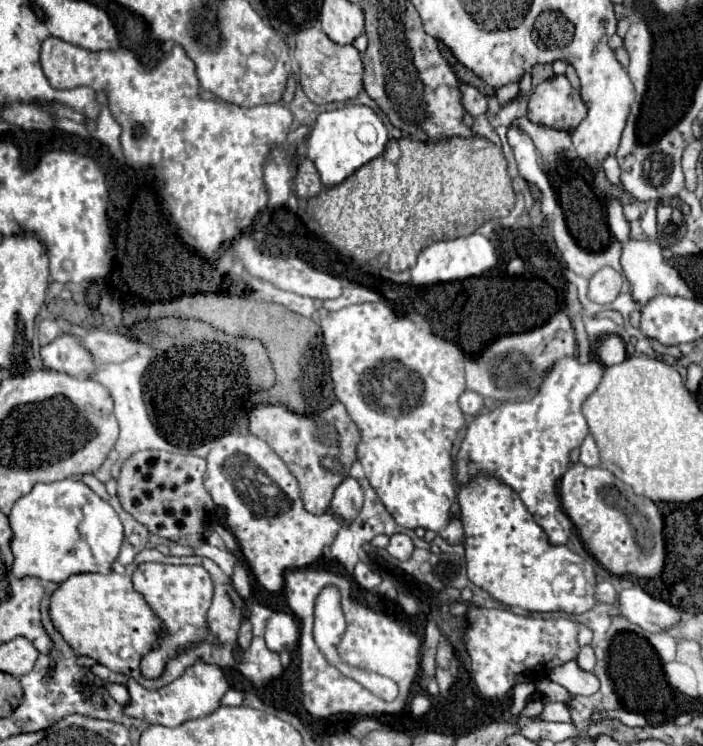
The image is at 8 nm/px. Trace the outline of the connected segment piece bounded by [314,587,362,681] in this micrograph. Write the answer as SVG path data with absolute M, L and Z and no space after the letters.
M326 587L318 601L316 601L316 615L314 615L314 639L324 657L340 669L344 675L362 681L362 671L360 669L344 669L344 661L340 661L340 655L336 651L340 637L344 633L344 613L340 605L340 593L336 587Z

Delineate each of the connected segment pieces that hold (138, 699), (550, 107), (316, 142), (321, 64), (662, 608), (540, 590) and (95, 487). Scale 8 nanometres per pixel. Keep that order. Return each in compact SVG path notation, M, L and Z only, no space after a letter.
M196 663L180 679L176 679L174 683L170 683L158 691L148 691L148 689L140 687L134 679L128 679L128 693L132 697L132 705L124 707L124 713L132 715L136 719L144 719L150 725L158 723L164 727L178 727L180 723L184 723L188 719L198 719L198 717L206 717L206 715L214 713L220 707L220 697L228 689L230 689L230 685L228 685L228 679L222 673L222 669L218 669L216 665Z
M554 75L552 79L542 81L528 101L528 119L536 125L546 125L552 129L572 132L587 115L588 107L582 103L580 93L570 85L566 75Z
M348 105L320 113L306 141L306 157L316 165L320 183L324 187L336 187L352 173L356 173L362 165L382 155L386 141L388 141L386 127L370 107Z
M308 27L296 33L296 47L294 47L294 59L300 65L300 83L306 93L306 97L316 105L326 103L342 103L348 99L354 99L364 87L362 87L362 75L364 65L362 57L356 47L336 47L324 31L316 27Z
M640 585L622 591L618 597L618 611L648 633L662 633L680 623L680 611L676 607L650 597Z
M480 477L468 485L460 487L458 493L460 503L460 521L466 533L466 563L468 563L468 579L492 595L496 601L508 607L520 607L530 613L548 613L548 611L562 611L568 615L582 615L590 611L596 603L594 587L596 575L592 565L580 557L578 553L570 551L566 545L550 545L544 529L532 519L520 497L498 479Z
M84 475L84 477L82 477L82 481L84 481L84 483L86 483L86 485L88 485L88 487L98 495L98 497L102 497L104 501L108 501L108 499L110 499L110 495L108 495L108 491L106 491L104 483L100 483L94 475Z

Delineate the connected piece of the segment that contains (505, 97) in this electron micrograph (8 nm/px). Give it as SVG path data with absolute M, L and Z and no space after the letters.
M519 82L510 83L505 85L504 87L500 87L498 91L496 91L496 97L498 97L498 101L502 103L502 106L506 106L513 99L517 97L519 93Z

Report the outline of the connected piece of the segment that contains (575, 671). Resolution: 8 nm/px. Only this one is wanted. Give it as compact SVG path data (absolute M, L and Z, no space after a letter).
M568 661L556 667L550 673L550 679L562 685L570 695L592 695L600 689L600 681L596 679L596 675L580 671L580 667L576 667L576 661Z

